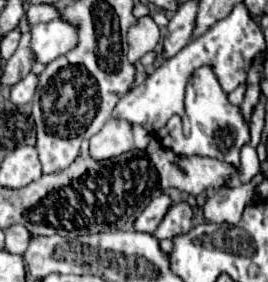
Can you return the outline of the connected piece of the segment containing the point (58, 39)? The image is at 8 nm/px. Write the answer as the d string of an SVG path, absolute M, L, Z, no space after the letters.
M58 18L48 24L36 24L30 30L30 34L32 34L30 50L34 54L34 62L42 62L42 64L50 64L52 60L66 54L76 44L74 26Z

